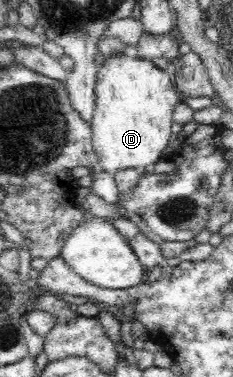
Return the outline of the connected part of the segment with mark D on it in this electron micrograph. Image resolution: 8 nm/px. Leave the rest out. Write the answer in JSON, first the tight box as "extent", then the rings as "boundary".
{"extent":[90,53,182,177],"boundary":[[[117,53],[110,57],[105,56],[105,63],[98,68],[95,95],[96,108],[90,124],[93,146],[99,160],[97,169],[113,177],[116,172],[126,170],[153,174],[155,165],[163,159],[163,150],[171,139],[174,107],[182,101],[182,95],[175,89],[171,77],[147,59]]]}

